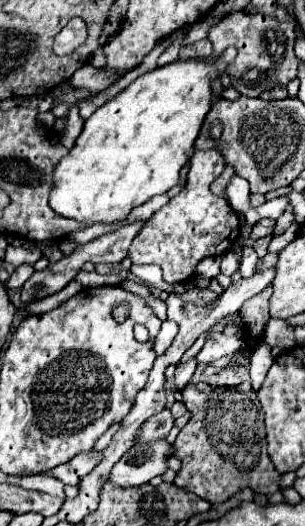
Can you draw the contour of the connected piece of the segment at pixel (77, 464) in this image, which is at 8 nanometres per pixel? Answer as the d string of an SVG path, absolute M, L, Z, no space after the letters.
M94 449L78 453L76 457L72 457L72 461L58 465L56 469L48 469L48 473L44 475L60 479L66 485L78 485L100 463L100 453L102 451L94 451Z

